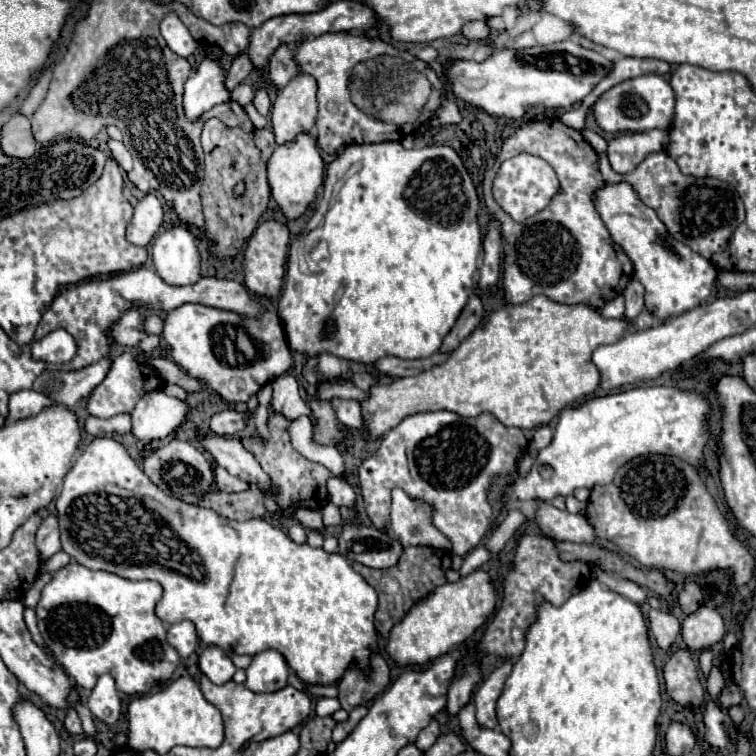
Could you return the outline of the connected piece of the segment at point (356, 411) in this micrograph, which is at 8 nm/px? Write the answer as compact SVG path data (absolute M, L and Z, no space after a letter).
M332 399L334 409L338 419L342 421L344 427L358 431L362 429L362 413L360 413L360 403L358 401L346 401L346 399Z

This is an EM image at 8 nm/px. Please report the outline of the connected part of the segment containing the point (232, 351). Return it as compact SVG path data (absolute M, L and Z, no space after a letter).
M184 303L162 317L162 339L168 355L190 375L202 379L210 389L230 403L246 403L260 385L284 375L292 365L284 325L278 311L266 311L262 319L246 319L230 311Z

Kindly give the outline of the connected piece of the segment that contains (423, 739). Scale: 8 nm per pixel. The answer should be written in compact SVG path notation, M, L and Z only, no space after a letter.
M432 719L432 723L426 727L426 729L422 729L420 731L420 735L418 735L418 739L416 739L416 747L420 749L420 751L426 751L428 747L432 747L432 743L438 739L438 735L440 735L440 729L438 729L438 721L436 719Z

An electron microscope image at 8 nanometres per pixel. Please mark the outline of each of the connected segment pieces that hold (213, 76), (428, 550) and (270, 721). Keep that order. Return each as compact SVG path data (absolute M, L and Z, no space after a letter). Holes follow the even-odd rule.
M200 45L200 49L204 53L202 63L198 65L196 73L186 81L184 91L184 109L190 121L198 119L214 105L230 101L230 91L224 87L226 69L222 65L222 59L212 57L214 45Z
M406 547L402 551L402 557L398 561L396 567L390 567L390 569L370 569L370 567L364 567L360 563L354 563L352 565L356 573L360 573L378 593L378 611L376 611L376 629L382 637L382 641L388 641L388 635L390 635L390 629L400 623L404 619L404 615L410 611L410 607L422 599L424 595L428 595L432 589L440 587L446 583L446 571L452 567L452 555L444 549L432 549L432 547ZM388 583L394 583L394 587L390 587L390 593L388 593Z
M208 677L200 679L200 689L214 707L220 709L224 717L224 731L226 731L226 743L234 751L242 751L250 741L264 741L276 735L282 735L296 725L300 725L310 715L310 699L304 691L294 689L292 685L286 685L280 691L274 693L254 693L246 689L244 685L238 685L234 681L228 681L224 685L214 685Z

